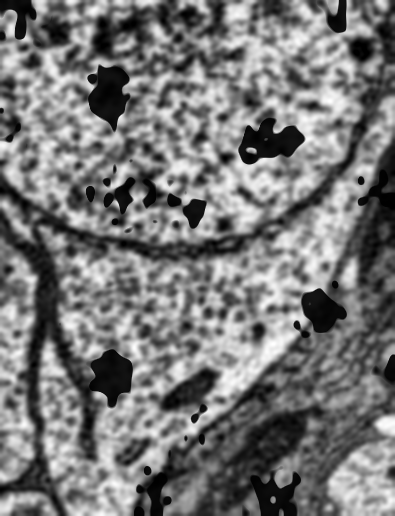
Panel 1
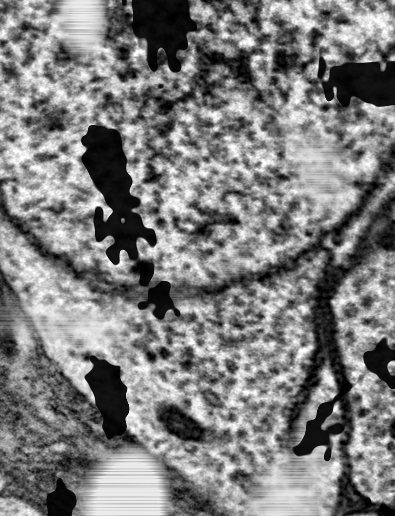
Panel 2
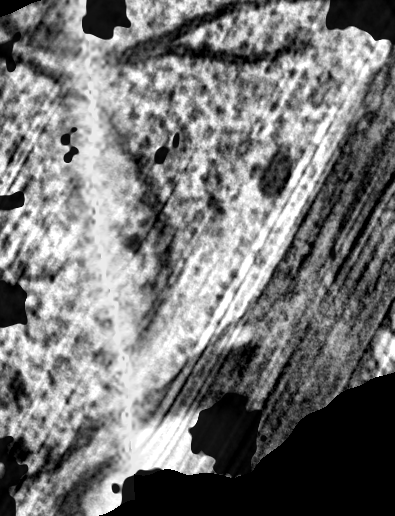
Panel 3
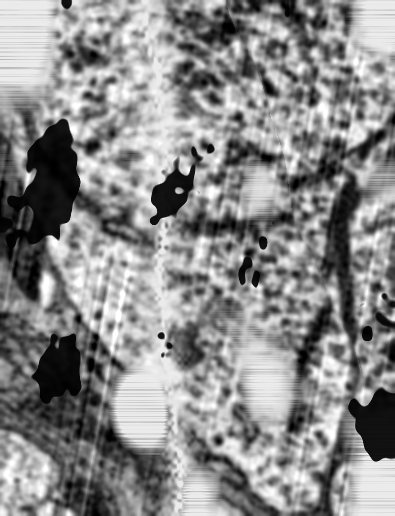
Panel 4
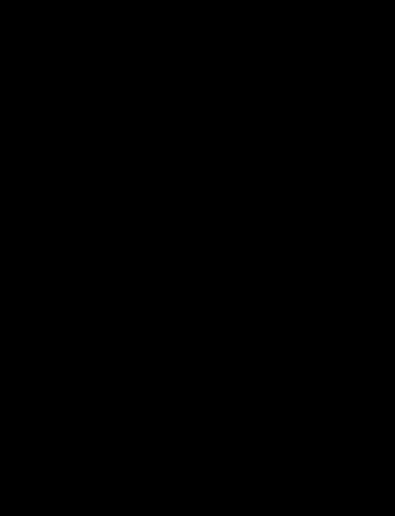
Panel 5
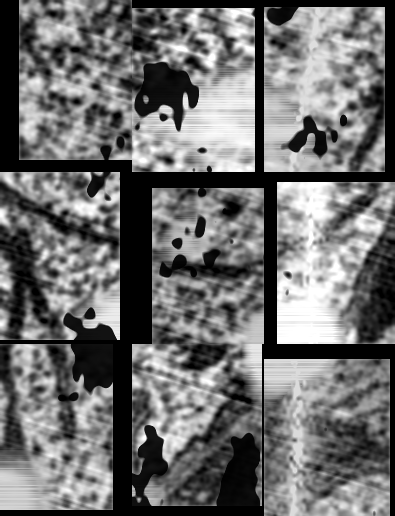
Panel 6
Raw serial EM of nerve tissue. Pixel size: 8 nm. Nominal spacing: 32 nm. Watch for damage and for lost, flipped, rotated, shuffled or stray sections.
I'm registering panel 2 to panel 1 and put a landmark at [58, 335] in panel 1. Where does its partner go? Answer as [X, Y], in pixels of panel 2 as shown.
[315, 361]

